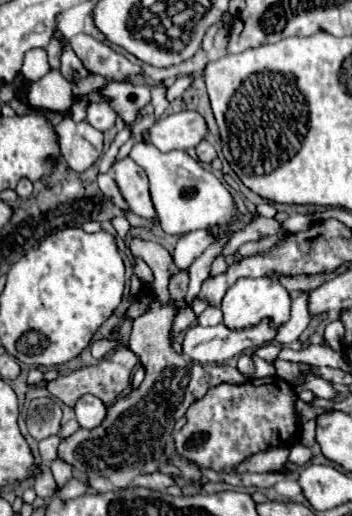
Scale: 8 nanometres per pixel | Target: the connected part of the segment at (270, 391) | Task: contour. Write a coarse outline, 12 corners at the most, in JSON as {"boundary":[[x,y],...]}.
{"boundary":[[279,376],[221,384],[187,410],[175,450],[233,472],[293,446],[295,392]]}

